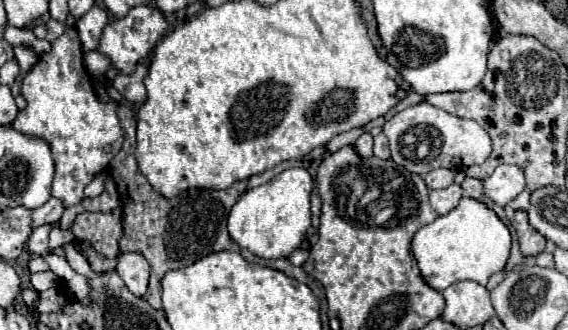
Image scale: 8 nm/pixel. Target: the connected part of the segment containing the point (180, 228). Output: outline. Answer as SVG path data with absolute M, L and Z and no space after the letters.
M119 111L121 129L125 133L125 143L121 151L113 157L107 171L111 179L115 179L119 197L121 197L121 209L123 209L123 235L119 237L119 253L113 259L107 259L105 255L99 255L91 243L83 243L79 239L73 241L75 249L89 261L93 271L111 271L115 269L117 261L125 253L141 253L149 265L151 265L151 277L149 277L149 291L145 295L145 301L161 309L161 279L167 271L179 269L185 265L191 265L193 261L215 253L223 249L231 249L231 239L227 233L227 215L231 207L237 203L237 199L247 191L247 181L237 181L229 189L189 189L177 197L163 197L157 193L151 183L145 179L145 175L137 167L135 159L135 119L129 111Z

